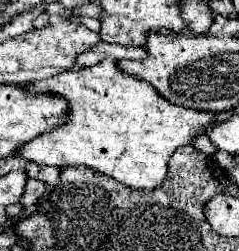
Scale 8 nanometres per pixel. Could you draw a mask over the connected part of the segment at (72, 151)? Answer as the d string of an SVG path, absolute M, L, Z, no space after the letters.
M102 60L96 66L80 68L76 72L62 72L58 76L32 82L28 84L30 92L42 92L42 94L58 94L64 100L70 102L70 120L56 128L54 132L46 132L34 140L30 140L18 154L24 156L30 162L36 164L50 164L50 166L88 166L96 172L108 174L114 180L122 182L124 186L132 190L156 190L160 188L168 178L168 160L176 152L176 148L184 144L192 144L196 136L206 134L208 128L212 128L214 114L212 112L198 112L188 110L184 106L176 106L162 98L158 90L154 90L146 80L140 80L132 74L126 74L120 70L120 66L114 60Z

